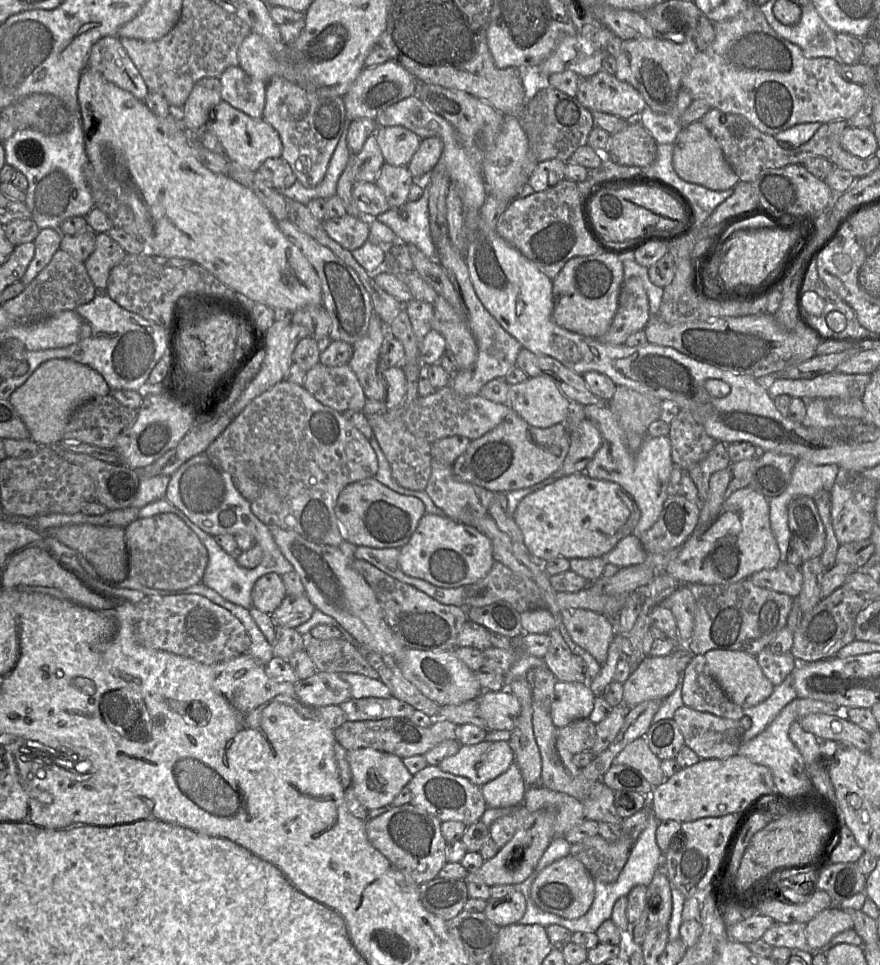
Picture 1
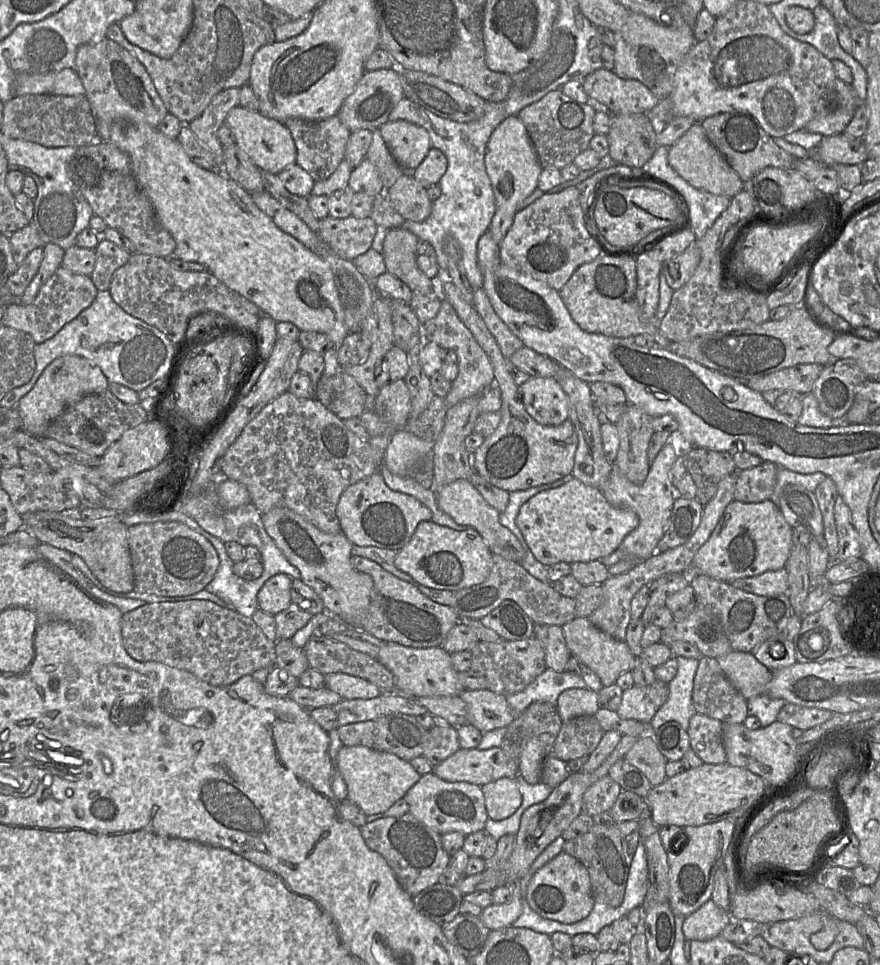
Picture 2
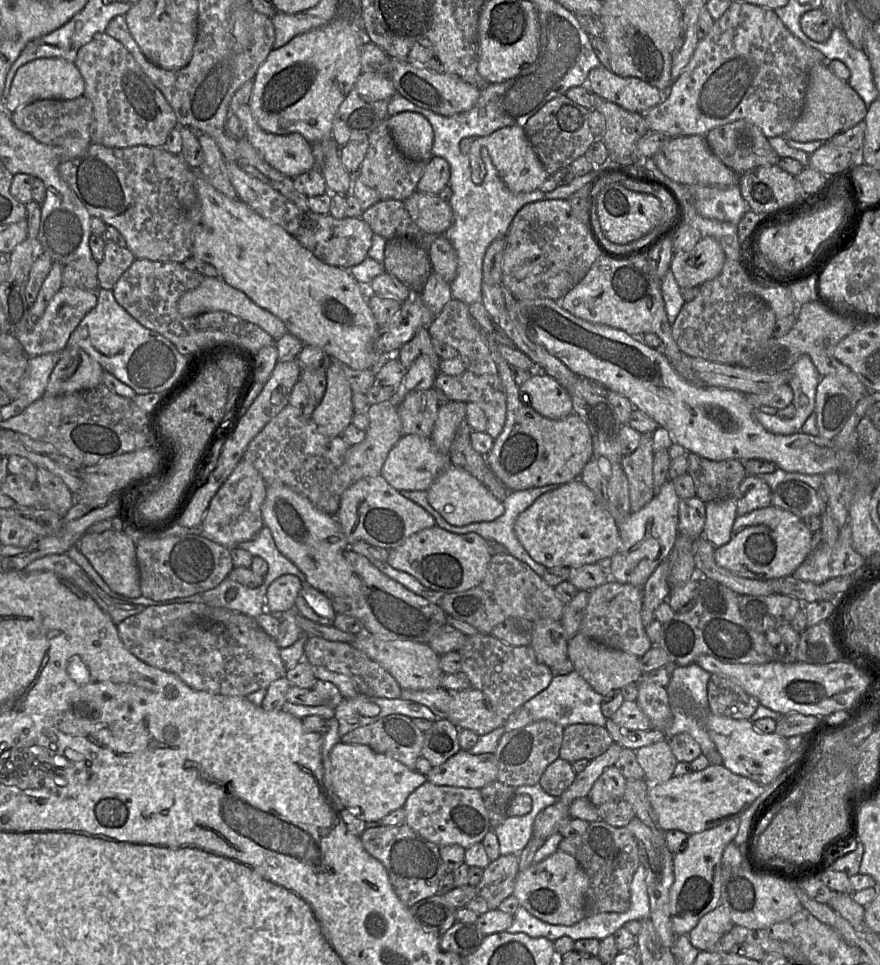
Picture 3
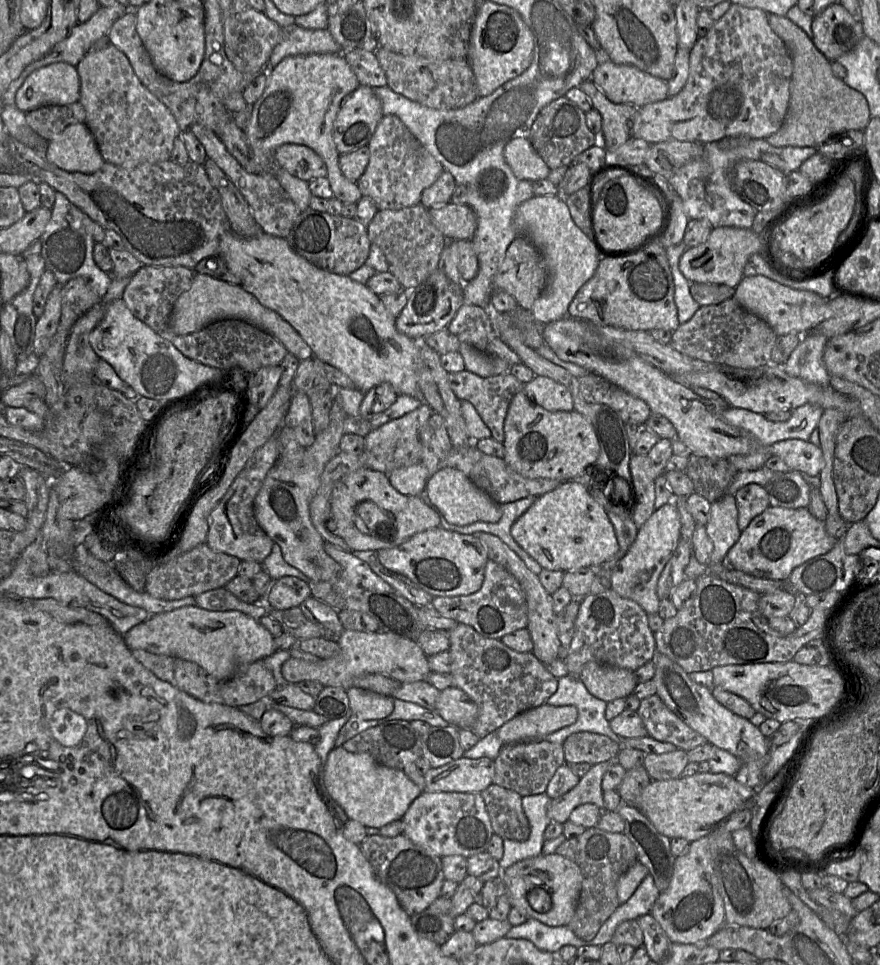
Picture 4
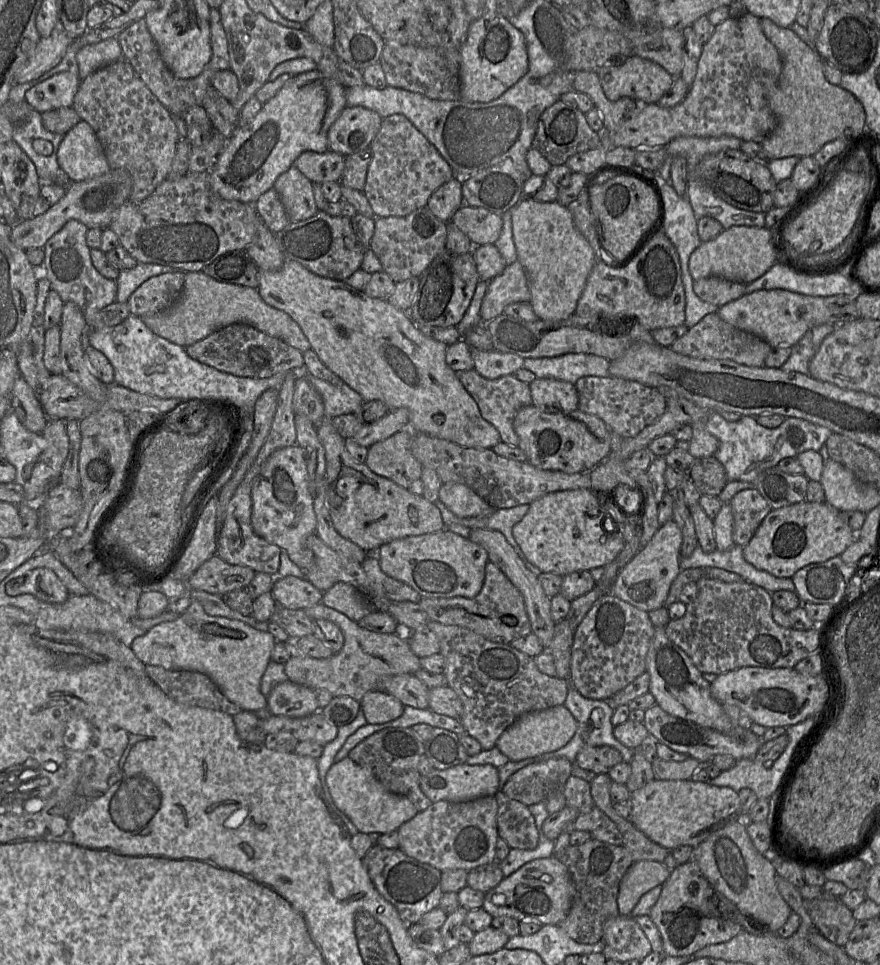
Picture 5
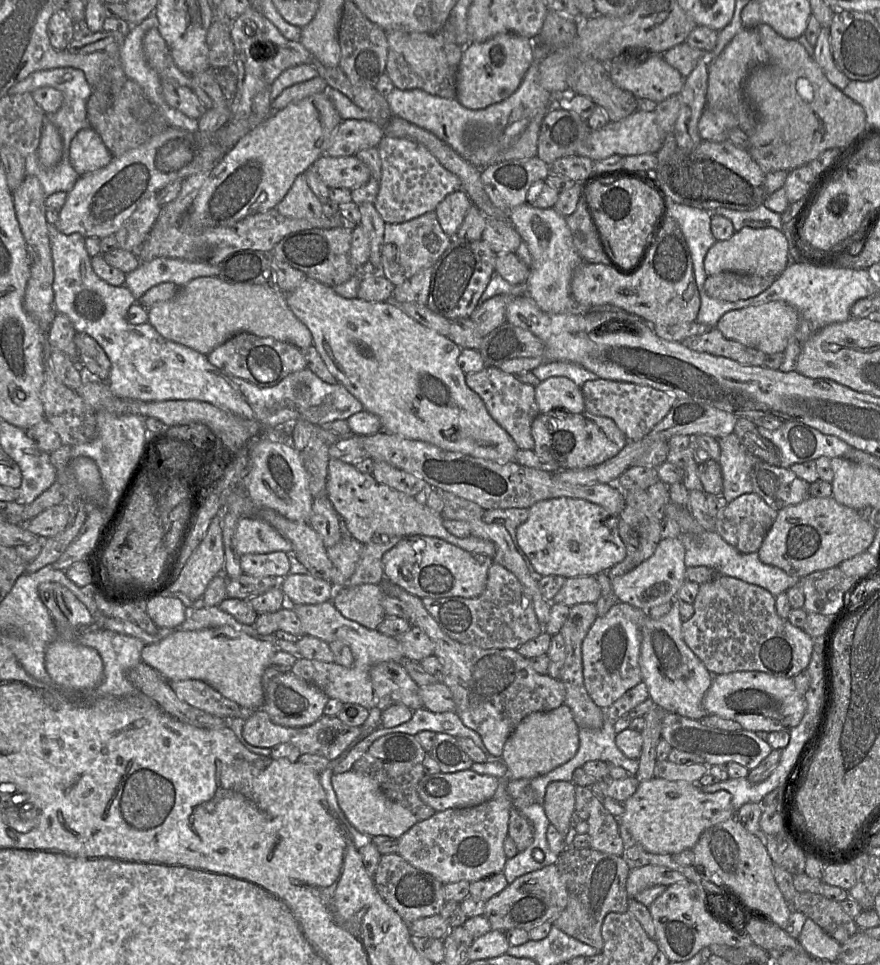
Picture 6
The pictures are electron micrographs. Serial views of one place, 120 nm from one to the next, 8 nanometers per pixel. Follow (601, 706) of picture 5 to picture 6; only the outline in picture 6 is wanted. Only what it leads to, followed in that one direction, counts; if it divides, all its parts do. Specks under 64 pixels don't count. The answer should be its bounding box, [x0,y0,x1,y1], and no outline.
[530,715,638,805]

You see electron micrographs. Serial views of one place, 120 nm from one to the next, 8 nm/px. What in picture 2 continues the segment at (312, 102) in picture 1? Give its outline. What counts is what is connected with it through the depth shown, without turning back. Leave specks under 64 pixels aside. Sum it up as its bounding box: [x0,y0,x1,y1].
[283,114,351,181]

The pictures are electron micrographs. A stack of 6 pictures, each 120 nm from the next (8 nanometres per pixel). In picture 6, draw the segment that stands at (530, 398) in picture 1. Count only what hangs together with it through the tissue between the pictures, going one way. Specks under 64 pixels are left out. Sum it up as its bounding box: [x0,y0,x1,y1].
[535,376,585,414]

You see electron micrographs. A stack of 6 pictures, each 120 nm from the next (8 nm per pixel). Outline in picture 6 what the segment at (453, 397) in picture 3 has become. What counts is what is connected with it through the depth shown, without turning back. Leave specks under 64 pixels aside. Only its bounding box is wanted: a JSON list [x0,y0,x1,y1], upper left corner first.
[465,366,540,450]

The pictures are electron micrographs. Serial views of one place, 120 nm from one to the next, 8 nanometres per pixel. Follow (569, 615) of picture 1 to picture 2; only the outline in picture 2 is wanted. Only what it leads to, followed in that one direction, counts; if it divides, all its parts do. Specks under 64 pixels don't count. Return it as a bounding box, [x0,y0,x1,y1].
[562,617,637,687]

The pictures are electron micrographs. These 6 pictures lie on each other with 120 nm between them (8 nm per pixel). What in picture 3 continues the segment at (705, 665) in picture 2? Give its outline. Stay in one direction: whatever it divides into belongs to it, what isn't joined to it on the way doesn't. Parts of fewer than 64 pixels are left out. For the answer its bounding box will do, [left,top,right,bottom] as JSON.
[707,674,759,720]

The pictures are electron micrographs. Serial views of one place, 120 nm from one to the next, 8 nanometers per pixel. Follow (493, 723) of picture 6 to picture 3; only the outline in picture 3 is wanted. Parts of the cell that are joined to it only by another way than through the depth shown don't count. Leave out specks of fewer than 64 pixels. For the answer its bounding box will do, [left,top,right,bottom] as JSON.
[459,634,553,721]

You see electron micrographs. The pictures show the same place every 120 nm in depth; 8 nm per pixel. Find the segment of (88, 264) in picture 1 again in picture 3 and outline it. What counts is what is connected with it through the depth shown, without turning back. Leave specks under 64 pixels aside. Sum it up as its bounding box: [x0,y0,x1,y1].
[97,242,136,290]

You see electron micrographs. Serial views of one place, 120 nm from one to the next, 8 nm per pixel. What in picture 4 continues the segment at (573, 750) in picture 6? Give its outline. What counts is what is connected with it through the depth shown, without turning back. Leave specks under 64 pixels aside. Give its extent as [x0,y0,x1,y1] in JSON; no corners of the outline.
[495,704,578,744]

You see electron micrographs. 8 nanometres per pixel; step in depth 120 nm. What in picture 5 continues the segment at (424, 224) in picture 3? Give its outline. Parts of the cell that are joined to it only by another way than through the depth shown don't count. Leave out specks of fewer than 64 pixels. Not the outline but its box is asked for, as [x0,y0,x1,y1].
[449,205,503,246]

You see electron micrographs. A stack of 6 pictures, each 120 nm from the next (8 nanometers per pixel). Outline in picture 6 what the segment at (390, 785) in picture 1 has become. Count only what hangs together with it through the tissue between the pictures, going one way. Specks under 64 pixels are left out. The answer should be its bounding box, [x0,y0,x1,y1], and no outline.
[332,770,418,839]

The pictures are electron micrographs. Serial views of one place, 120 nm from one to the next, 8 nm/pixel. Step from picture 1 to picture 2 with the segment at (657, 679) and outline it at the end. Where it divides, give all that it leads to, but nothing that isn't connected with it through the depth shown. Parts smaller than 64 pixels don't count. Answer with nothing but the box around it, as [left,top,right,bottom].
[616,680,669,724]

